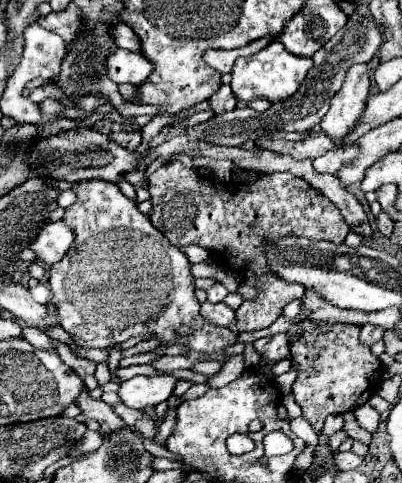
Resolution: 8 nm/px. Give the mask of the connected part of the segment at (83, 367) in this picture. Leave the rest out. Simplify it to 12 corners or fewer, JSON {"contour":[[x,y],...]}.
{"contour":[[54,340],[58,356],[82,378],[90,390],[98,386],[96,364],[76,356]]}

